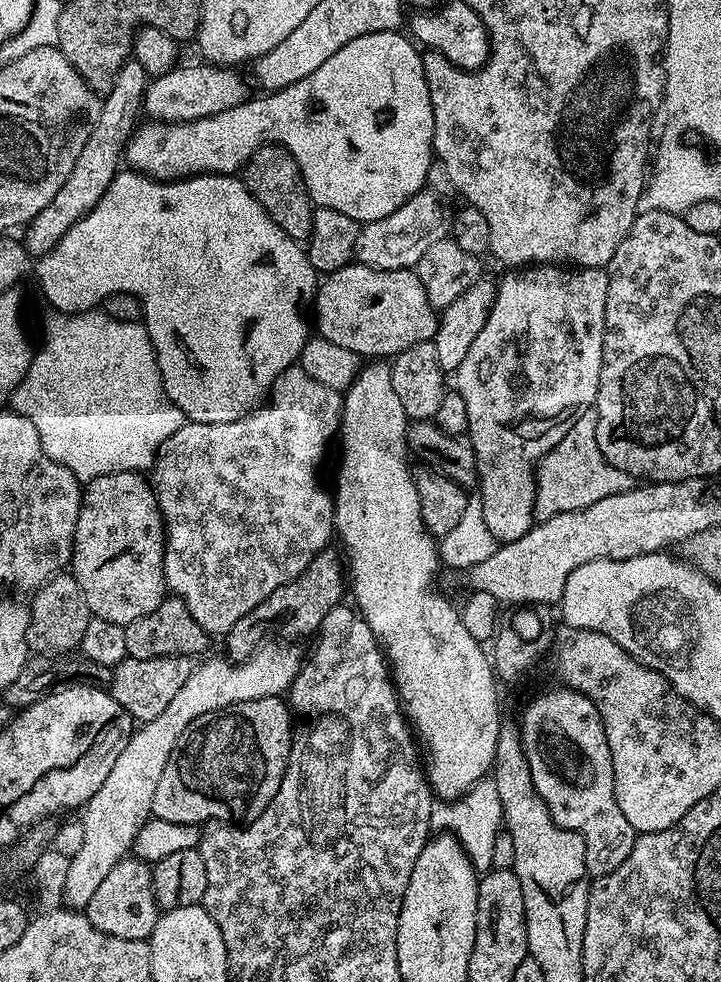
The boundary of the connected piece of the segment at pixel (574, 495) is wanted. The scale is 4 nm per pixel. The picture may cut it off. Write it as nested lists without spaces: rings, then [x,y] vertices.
[[[591,407],[579,416],[578,422],[574,422],[566,438],[562,438],[558,446],[548,452],[537,465],[533,512],[537,521],[554,517],[556,514],[569,513],[570,510],[584,509],[611,494],[624,493],[635,487],[635,477],[606,462],[605,456],[598,449],[596,436],[597,412],[595,407]]]

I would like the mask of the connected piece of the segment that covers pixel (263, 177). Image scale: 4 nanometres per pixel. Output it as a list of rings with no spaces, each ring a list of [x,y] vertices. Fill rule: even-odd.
[[[263,144],[244,165],[242,179],[250,194],[262,206],[262,210],[270,214],[270,218],[279,228],[286,230],[290,238],[307,241],[312,229],[314,205],[306,190],[306,182],[302,178],[298,162],[294,162],[294,158],[285,148],[278,144]]]

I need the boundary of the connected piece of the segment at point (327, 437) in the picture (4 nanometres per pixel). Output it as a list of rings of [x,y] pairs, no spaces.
[[[299,366],[287,368],[274,383],[266,397],[266,402],[252,412],[247,412],[234,422],[218,422],[203,424],[202,422],[185,422],[180,429],[175,430],[170,438],[162,442],[157,450],[156,461],[150,469],[150,483],[156,491],[156,501],[164,519],[164,582],[167,591],[175,599],[180,600],[190,610],[194,622],[202,626],[213,637],[223,637],[238,622],[238,618],[246,618],[258,602],[270,598],[278,586],[286,586],[294,578],[298,578],[310,566],[310,562],[319,552],[329,547],[328,539],[333,539],[332,506],[334,496],[331,491],[324,489],[320,481],[320,467],[324,464],[324,455],[328,452],[328,443],[337,439],[340,431],[340,411],[344,409],[344,400],[337,389],[322,386]]]

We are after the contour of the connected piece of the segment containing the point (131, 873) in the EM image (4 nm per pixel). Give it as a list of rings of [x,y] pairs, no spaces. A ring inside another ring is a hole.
[[[135,858],[120,860],[118,866],[114,866],[106,878],[102,878],[98,890],[94,890],[94,898],[90,898],[86,915],[92,927],[102,930],[102,934],[110,934],[114,938],[148,940],[162,915],[162,909],[156,905],[152,893],[151,867]]]

